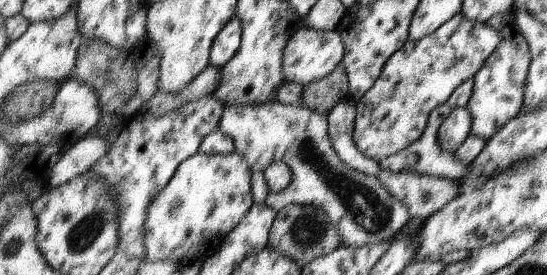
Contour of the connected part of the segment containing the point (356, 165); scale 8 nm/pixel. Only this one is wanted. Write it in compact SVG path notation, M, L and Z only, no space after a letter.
M350 99L333 107L330 116L330 141L334 151L347 165L366 175L378 177L383 163L366 157L353 142L353 129L356 121L356 105Z

